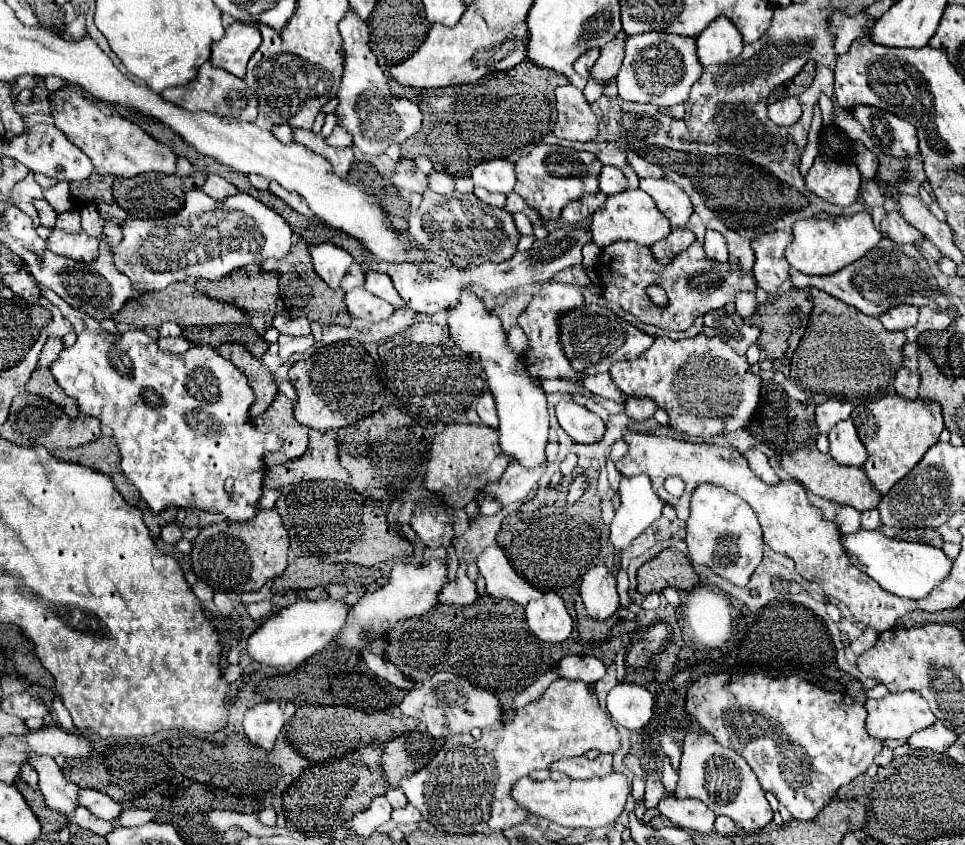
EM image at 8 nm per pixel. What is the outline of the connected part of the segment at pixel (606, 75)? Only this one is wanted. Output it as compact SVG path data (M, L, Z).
M621 31L611 43L601 47L601 55L591 69L593 81L605 83L607 79L613 79L617 75L621 61L623 61L623 55L625 55L625 39L627 39L627 35Z

